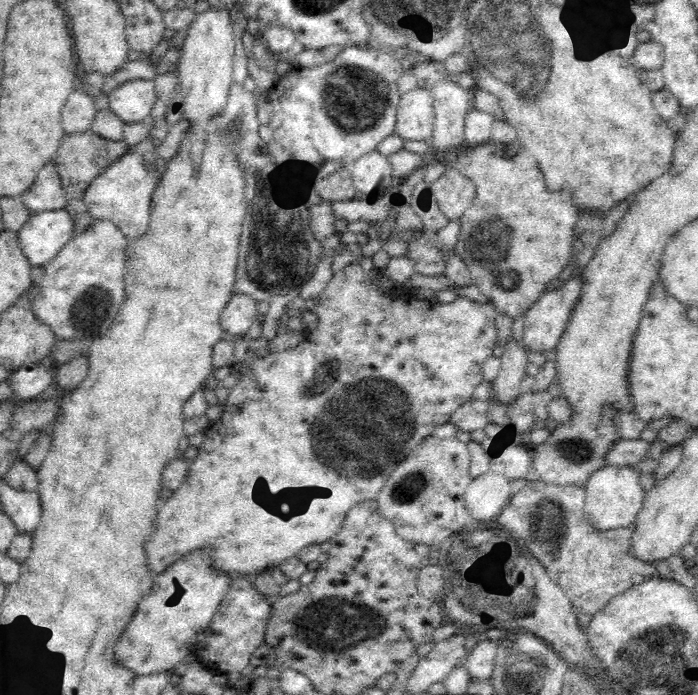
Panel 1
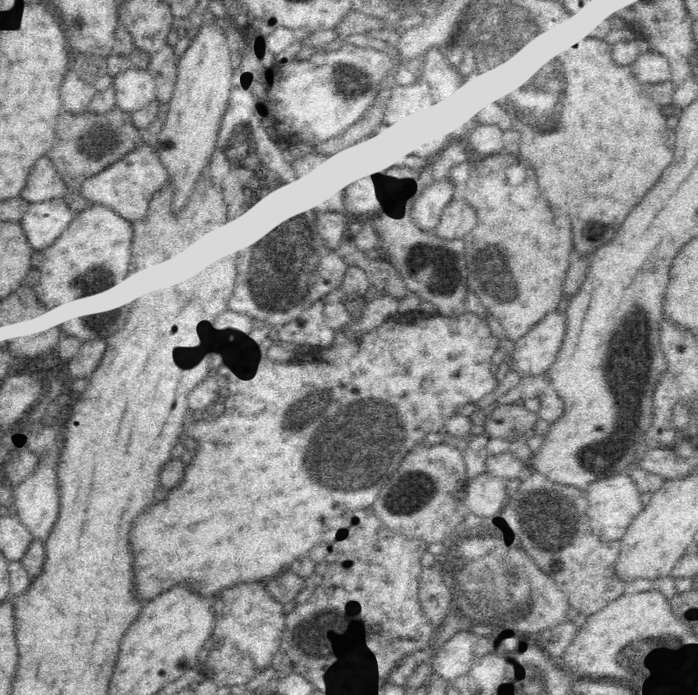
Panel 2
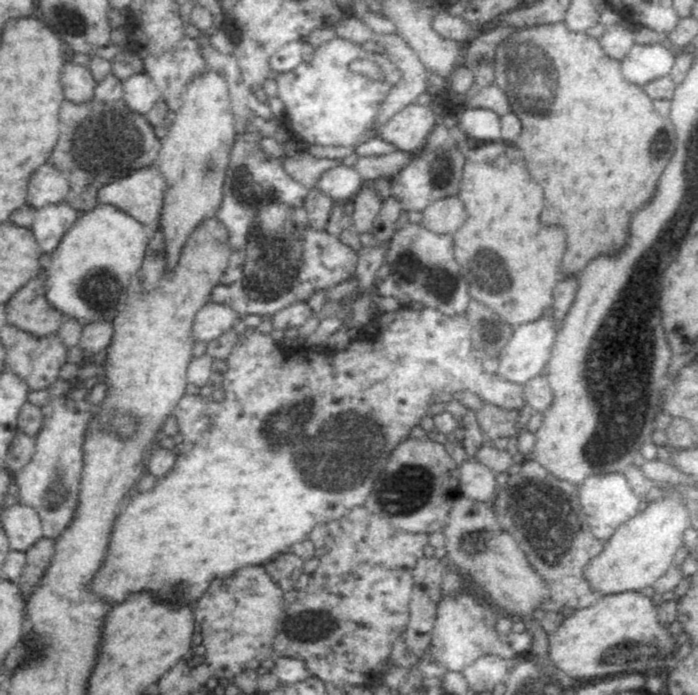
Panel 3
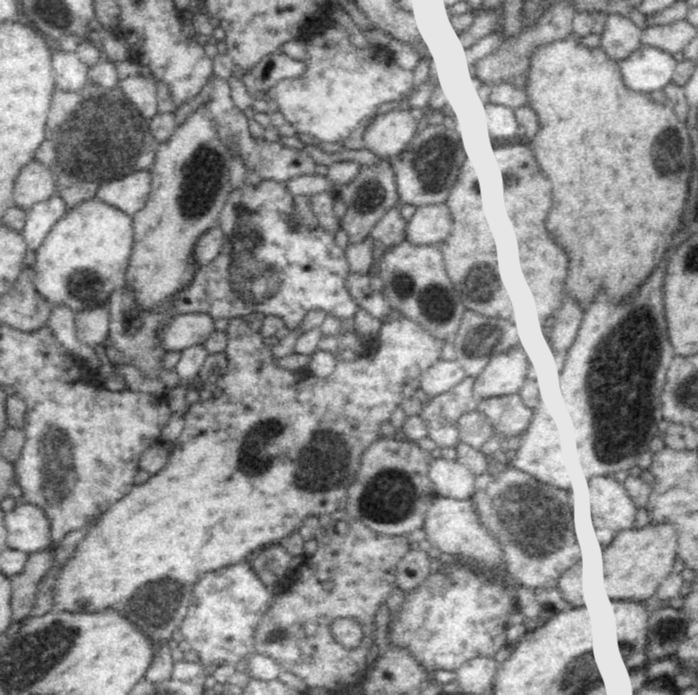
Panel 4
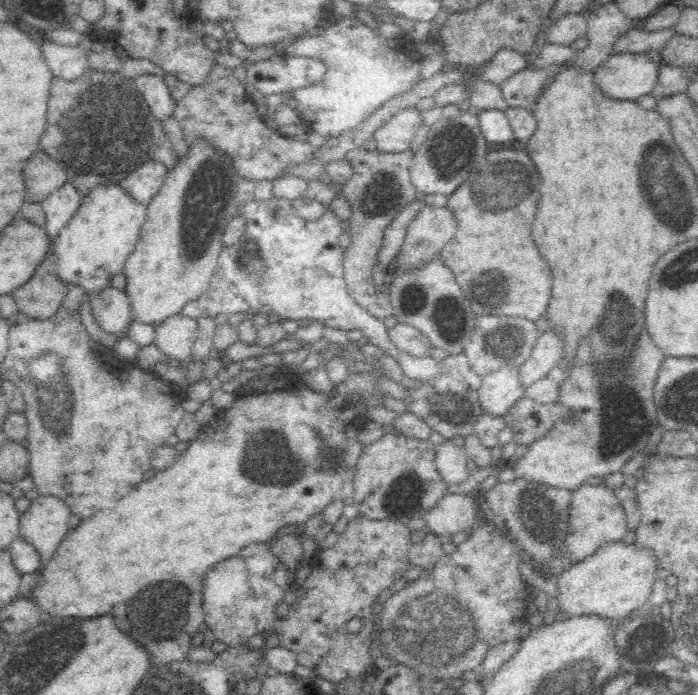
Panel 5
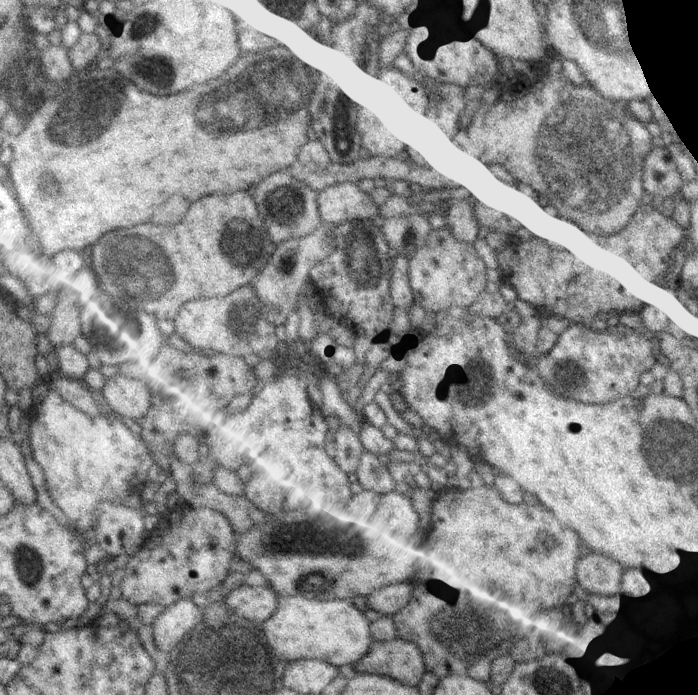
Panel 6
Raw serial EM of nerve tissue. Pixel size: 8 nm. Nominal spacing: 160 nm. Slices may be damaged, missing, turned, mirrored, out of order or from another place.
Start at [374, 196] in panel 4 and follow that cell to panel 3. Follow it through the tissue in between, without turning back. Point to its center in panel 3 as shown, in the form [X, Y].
[367, 204]

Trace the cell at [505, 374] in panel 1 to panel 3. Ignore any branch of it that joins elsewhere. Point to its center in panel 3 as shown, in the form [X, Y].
[512, 261]

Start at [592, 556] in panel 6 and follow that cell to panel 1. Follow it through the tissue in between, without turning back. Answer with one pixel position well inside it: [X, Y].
[0, 532]

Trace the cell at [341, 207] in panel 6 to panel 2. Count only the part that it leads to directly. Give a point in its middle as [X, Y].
[535, 352]

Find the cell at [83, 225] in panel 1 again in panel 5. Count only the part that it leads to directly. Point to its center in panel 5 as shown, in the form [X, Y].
[100, 130]

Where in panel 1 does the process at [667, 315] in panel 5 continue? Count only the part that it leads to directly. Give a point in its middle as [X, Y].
[697, 261]

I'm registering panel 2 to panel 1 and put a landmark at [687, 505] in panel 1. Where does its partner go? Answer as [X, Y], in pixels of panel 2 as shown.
[690, 511]

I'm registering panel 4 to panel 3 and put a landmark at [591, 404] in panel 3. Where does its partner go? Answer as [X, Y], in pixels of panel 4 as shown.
[596, 403]

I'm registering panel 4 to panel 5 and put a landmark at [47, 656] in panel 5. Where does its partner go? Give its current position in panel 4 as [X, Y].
[39, 658]

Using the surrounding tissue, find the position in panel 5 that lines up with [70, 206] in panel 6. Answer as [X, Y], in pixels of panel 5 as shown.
[586, 151]

